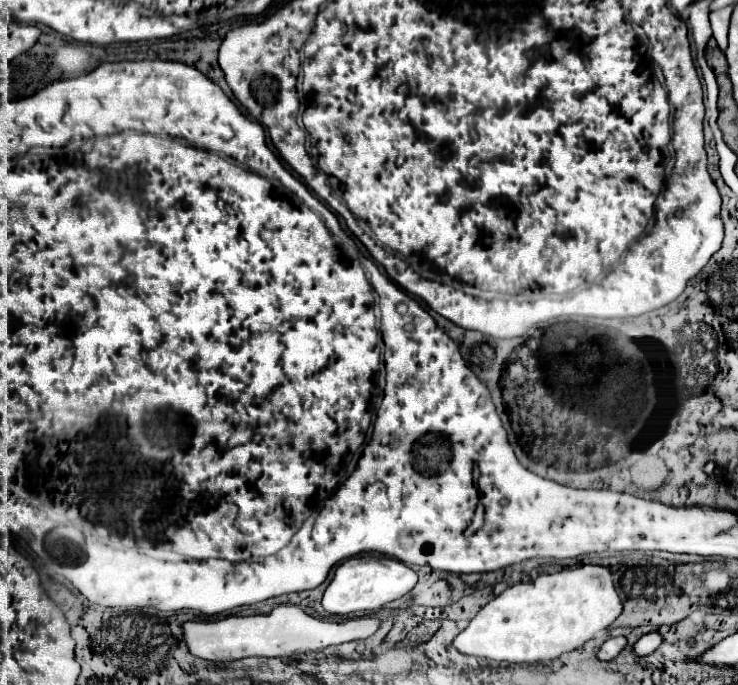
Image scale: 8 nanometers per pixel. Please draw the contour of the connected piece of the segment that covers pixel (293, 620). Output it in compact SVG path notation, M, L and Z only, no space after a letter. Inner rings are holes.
M279 605L269 615L255 617L223 617L209 623L185 623L183 637L193 655L209 661L235 661L243 657L289 657L295 653L315 653L331 645L361 641L379 629L377 617L359 617L343 623L319 621L295 605Z

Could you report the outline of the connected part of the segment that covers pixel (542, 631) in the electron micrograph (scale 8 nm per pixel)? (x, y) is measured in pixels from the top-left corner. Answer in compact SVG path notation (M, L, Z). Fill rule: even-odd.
M581 565L539 575L531 583L511 585L469 621L453 645L475 657L529 665L549 663L567 651L579 649L597 631L605 631L621 611L623 603L615 591L611 571L601 565Z

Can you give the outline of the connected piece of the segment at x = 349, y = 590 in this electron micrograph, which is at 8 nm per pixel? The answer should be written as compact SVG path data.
M385 555L351 557L335 569L335 577L327 585L323 595L323 609L333 615L351 615L359 611L369 613L381 609L389 601L407 595L415 587L415 583L417 583L417 573L393 557Z

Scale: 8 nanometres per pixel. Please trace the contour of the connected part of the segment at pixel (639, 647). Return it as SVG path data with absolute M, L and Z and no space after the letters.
M647 633L647 635L643 635L643 637L635 643L633 651L635 651L637 655L651 655L661 643L663 643L663 637L661 637L659 633Z

